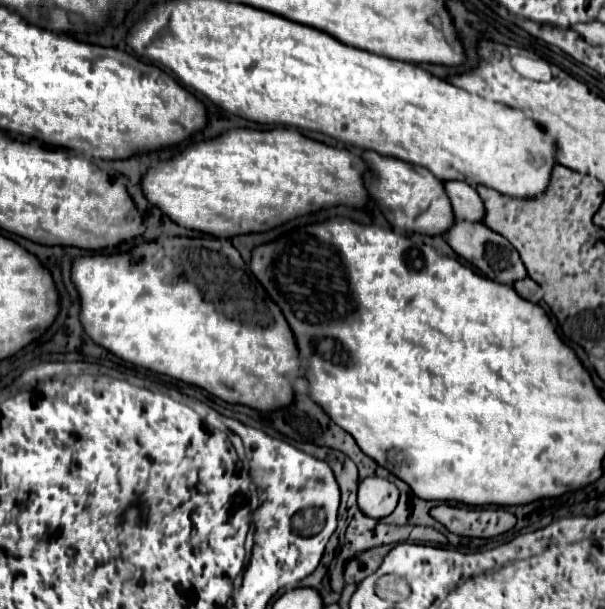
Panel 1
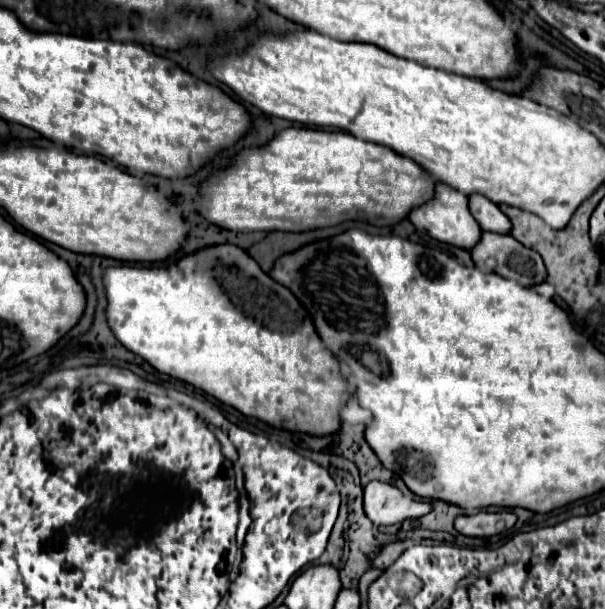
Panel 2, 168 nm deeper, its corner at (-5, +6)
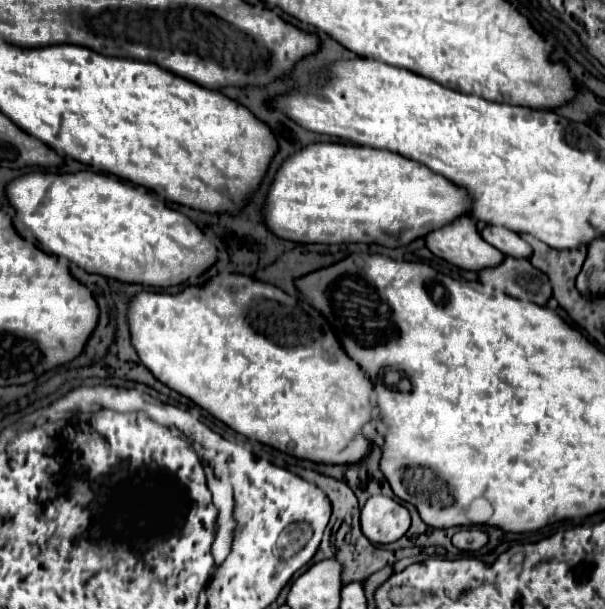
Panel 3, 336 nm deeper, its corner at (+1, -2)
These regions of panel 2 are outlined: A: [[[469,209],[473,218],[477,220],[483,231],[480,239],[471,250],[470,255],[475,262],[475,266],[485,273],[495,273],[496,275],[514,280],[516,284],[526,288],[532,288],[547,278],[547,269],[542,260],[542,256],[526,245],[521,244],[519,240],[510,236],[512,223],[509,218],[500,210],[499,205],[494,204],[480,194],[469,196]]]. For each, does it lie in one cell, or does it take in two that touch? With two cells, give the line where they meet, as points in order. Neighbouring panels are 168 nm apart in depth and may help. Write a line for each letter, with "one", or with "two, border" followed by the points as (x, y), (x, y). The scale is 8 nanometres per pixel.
A: two, border (483, 231), (505, 232), (509, 235)

